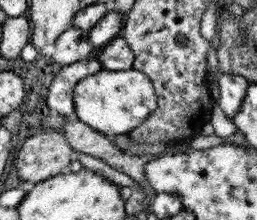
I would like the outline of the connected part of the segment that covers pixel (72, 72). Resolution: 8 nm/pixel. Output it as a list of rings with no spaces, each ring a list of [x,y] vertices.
[[[94,55],[85,60],[62,66],[61,70],[54,76],[54,81],[50,84],[46,103],[52,114],[59,114],[65,117],[73,109],[72,93],[74,86],[87,75],[97,74],[104,68]]]

